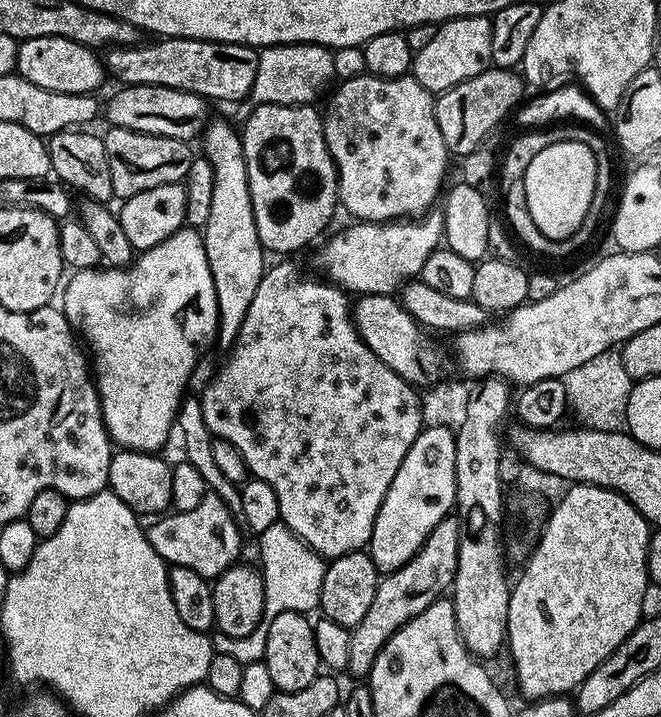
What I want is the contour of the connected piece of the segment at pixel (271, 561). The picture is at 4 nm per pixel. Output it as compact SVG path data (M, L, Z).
M276 523L259 533L260 557L258 567L264 577L264 603L269 613L307 613L308 604L317 603L322 590L322 578L326 567L325 557L299 540L286 525Z

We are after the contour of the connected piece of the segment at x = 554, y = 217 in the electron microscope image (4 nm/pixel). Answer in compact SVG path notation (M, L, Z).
M580 141L555 142L534 156L523 176L524 197L534 218L534 226L551 240L568 239L575 234L586 218L594 196L596 163L590 146Z

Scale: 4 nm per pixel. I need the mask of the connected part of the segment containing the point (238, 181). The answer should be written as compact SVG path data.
M213 119L202 133L204 140L203 159L212 164L214 170L214 199L210 202L210 218L206 218L202 235L207 262L210 264L211 277L214 278L215 294L218 297L219 326L216 329L216 344L222 350L232 347L237 340L238 330L242 321L254 300L255 291L266 271L264 264L265 249L262 248L257 234L257 224L254 222L254 210L250 202L250 182L246 174L246 162L244 161L244 141L241 133L236 132L224 120Z

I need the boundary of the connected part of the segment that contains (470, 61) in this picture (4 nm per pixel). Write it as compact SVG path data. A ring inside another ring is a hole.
M459 16L456 20L443 21L434 38L412 58L412 75L426 91L439 94L482 74L492 64L490 54L491 19L483 16Z

